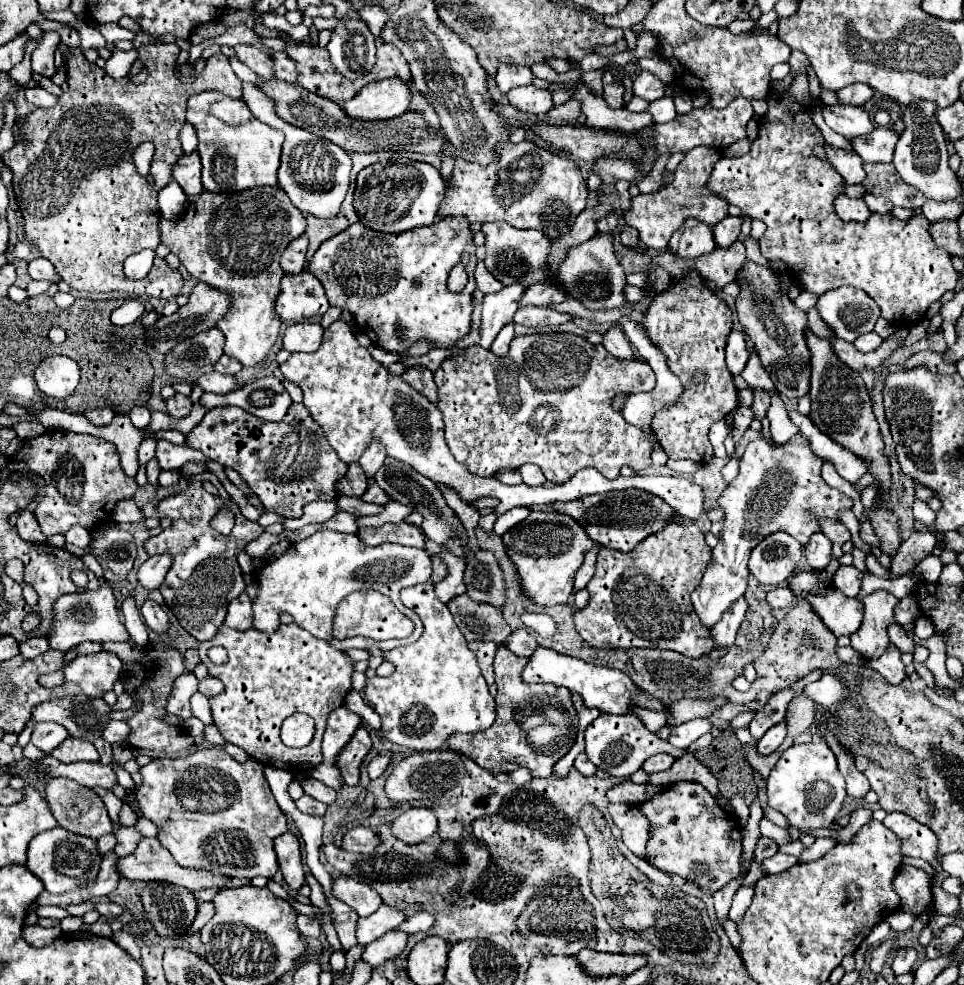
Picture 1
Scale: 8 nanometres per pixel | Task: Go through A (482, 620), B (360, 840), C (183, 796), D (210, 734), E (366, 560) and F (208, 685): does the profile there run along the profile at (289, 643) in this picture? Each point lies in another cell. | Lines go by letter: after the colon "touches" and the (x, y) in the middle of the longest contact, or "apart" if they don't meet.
A: apart
B: apart
C: touches (257, 760)
D: touches (219, 732)
E: touches (318, 637)
F: touches (219, 681)

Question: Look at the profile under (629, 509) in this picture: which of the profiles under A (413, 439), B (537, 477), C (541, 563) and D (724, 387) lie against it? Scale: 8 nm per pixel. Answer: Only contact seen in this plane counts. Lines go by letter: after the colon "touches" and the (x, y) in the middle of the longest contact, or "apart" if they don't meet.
A: touches (620, 490)
B: apart
C: touches (576, 522)
D: apart

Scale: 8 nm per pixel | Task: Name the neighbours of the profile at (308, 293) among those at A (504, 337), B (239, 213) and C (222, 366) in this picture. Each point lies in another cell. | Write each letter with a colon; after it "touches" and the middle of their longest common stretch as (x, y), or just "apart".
A: apart
B: touches (274, 301)
C: apart

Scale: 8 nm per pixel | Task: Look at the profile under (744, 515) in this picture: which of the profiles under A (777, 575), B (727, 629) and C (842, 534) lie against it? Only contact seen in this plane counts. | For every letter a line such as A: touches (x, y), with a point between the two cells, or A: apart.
A: touches (766, 537)
B: touches (726, 609)
C: touches (829, 519)

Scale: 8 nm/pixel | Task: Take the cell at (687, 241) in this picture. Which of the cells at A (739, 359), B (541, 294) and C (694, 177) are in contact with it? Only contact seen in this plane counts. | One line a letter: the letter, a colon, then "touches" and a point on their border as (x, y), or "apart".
A: apart
B: apart
C: touches (683, 223)

